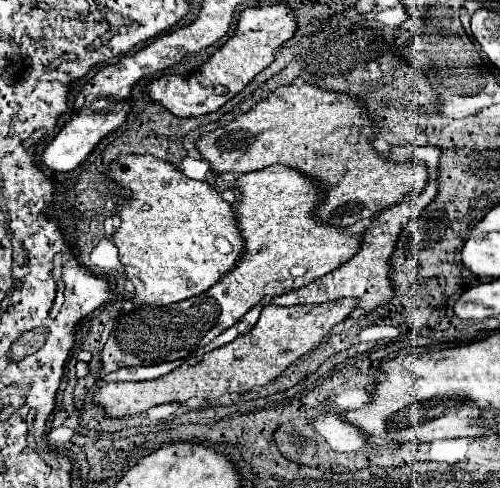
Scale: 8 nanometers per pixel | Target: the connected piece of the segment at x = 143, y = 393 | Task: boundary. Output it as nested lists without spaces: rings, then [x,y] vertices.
[[[335,300],[335,302],[327,302],[327,304],[305,304],[305,306],[265,306],[255,328],[239,338],[235,338],[233,342],[207,352],[203,356],[201,362],[197,362],[195,366],[189,364],[181,364],[179,368],[175,368],[173,372],[159,376],[155,380],[147,380],[147,382],[111,382],[111,384],[103,384],[95,396],[93,402],[103,410],[105,418],[123,418],[123,416],[131,416],[131,414],[139,414],[145,412],[153,406],[165,404],[165,402],[185,402],[189,398],[219,398],[223,394],[229,392],[247,392],[253,386],[265,386],[269,384],[273,378],[277,378],[285,368],[289,368],[297,358],[301,358],[303,354],[307,354],[309,350],[313,350],[323,336],[339,322],[343,322],[349,312],[355,308],[355,300]]]

